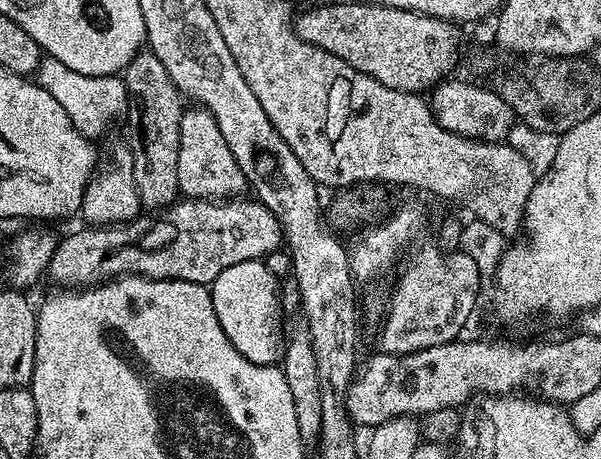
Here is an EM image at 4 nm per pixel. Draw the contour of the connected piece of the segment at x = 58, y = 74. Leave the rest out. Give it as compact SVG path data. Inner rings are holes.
M45 55L40 62L40 68L34 74L37 84L50 94L70 114L70 122L83 136L97 138L116 119L123 117L128 110L128 91L123 79L119 75L115 76L91 76L90 74L78 74L78 70L70 70L70 66L58 62L58 58Z

